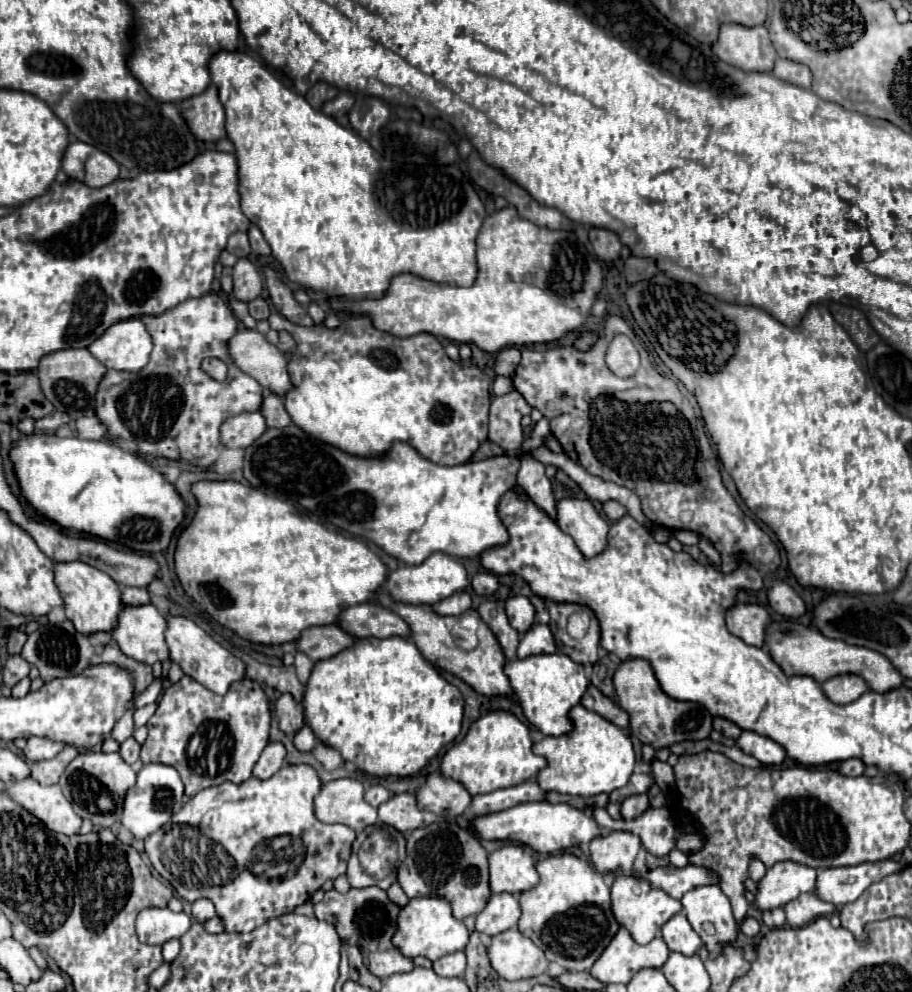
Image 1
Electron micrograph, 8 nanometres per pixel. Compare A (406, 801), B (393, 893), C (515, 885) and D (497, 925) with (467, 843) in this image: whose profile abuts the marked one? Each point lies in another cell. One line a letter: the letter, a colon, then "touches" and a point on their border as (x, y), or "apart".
A: touches (418, 827)
B: touches (402, 889)
C: touches (488, 874)
D: touches (485, 906)

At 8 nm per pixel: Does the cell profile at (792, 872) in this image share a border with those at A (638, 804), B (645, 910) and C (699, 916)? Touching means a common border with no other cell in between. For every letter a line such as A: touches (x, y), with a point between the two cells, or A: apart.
A: apart
B: apart
C: apart

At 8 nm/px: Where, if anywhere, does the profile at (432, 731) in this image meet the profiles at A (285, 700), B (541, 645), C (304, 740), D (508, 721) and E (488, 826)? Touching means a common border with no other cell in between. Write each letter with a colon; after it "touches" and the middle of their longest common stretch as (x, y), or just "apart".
A: touches (303, 712)
B: apart
C: touches (312, 731)
D: touches (445, 748)
E: apart

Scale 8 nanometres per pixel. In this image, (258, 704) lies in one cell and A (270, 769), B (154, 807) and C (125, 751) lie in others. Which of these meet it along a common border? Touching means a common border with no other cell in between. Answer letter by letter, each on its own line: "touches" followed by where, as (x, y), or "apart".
A: touches (257, 760)
B: touches (172, 768)
C: touches (139, 754)

